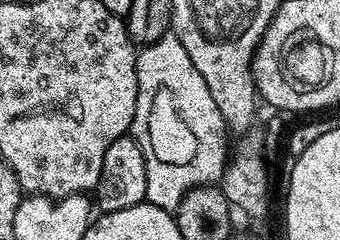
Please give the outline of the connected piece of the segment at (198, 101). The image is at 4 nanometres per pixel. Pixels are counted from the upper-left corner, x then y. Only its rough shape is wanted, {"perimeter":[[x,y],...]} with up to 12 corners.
{"perimeter":[[174,32],[136,53],[146,201],[222,179],[227,122]]}

